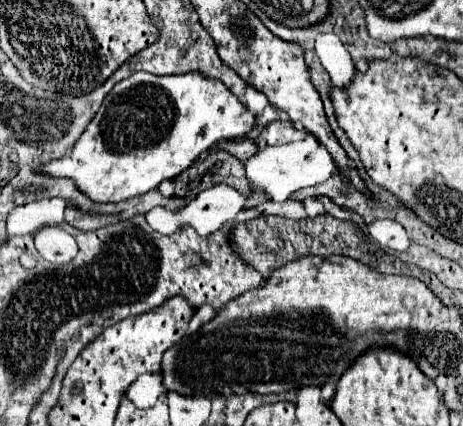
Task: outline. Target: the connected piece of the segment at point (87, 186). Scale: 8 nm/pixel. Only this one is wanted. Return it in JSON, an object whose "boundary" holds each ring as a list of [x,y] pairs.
{"boundary":[[[135,72],[133,76],[121,80],[103,100],[93,122],[87,126],[83,136],[77,140],[69,156],[51,160],[39,168],[39,172],[71,178],[75,186],[95,202],[123,202],[133,196],[141,196],[157,188],[163,180],[175,178],[193,160],[209,150],[219,140],[233,140],[249,134],[255,124],[255,114],[251,114],[219,80],[201,76],[201,72],[155,76],[149,72]]]}

